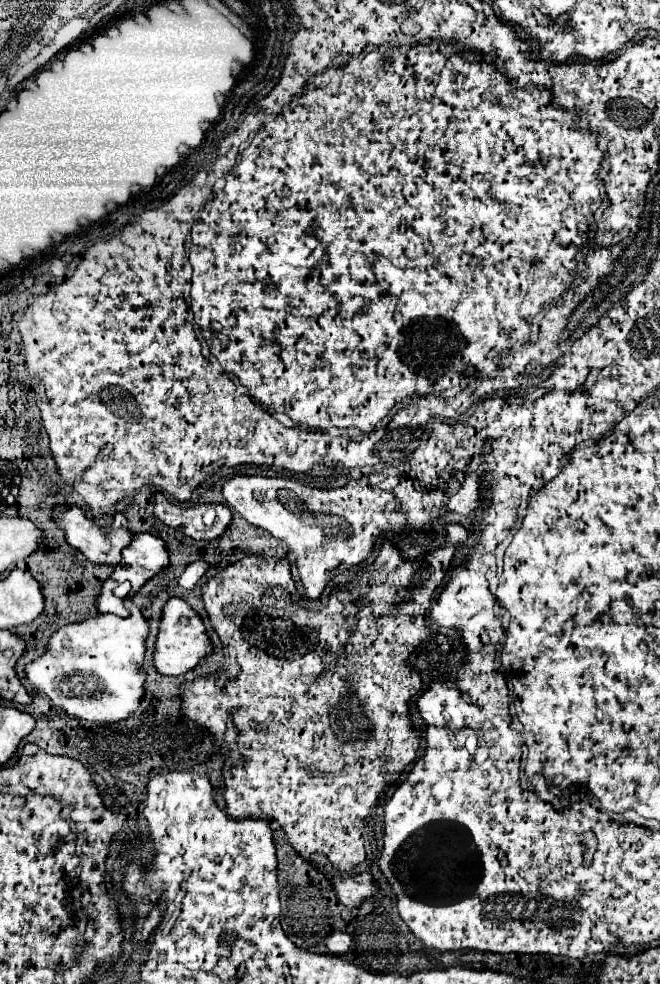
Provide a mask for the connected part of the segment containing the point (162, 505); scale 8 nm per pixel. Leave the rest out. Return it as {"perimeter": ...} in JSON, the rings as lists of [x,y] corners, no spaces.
{"perimeter":[[[155,492],[155,516],[169,528],[193,540],[215,540],[231,522],[231,510],[223,504],[173,504],[161,492]]]}

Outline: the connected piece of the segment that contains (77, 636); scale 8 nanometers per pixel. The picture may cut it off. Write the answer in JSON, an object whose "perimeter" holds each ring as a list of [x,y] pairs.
{"perimeter":[[[125,598],[125,608],[129,610],[127,618],[99,612],[91,620],[81,620],[77,624],[61,626],[49,638],[45,652],[37,660],[25,666],[29,684],[37,690],[43,690],[53,700],[53,704],[63,708],[67,714],[95,722],[95,724],[117,722],[127,718],[131,712],[135,712],[143,696],[143,682],[147,676],[145,672],[141,672],[141,664],[143,664],[145,638],[147,638],[149,626],[145,618],[141,616],[141,610],[129,598]]]}

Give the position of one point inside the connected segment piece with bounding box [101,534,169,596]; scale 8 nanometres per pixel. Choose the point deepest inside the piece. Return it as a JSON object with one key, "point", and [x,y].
{"point":[146,555]}

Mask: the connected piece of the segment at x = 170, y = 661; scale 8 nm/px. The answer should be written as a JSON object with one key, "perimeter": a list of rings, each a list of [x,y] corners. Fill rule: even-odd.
{"perimeter":[[[169,598],[163,608],[159,634],[155,640],[155,652],[153,652],[153,666],[157,668],[157,672],[161,672],[165,676],[185,674],[187,670],[195,668],[197,662],[209,652],[211,652],[211,642],[205,634],[205,626],[203,626],[199,614],[185,600]]]}

